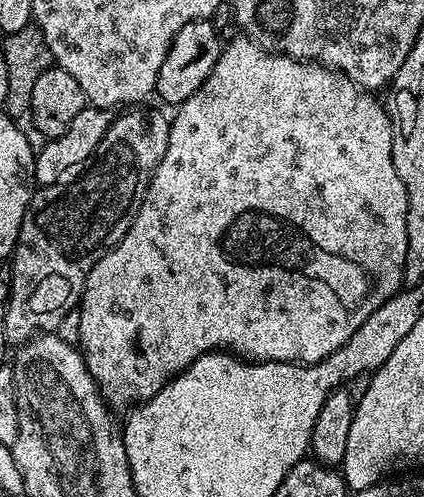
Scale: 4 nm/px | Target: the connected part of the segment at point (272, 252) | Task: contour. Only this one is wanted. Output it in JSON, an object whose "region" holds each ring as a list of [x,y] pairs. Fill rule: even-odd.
{"region":[[[237,36],[229,46],[227,43],[221,49],[218,60],[214,64],[210,76],[206,76],[202,88],[198,88],[198,92],[194,92],[194,96],[190,96],[190,100],[186,100],[181,106],[175,107],[174,113],[171,115],[168,127],[168,147],[158,164],[158,168],[152,173],[152,179],[146,188],[146,196],[138,208],[138,216],[134,216],[134,224],[130,224],[126,236],[122,236],[119,244],[105,252],[102,260],[98,260],[98,264],[94,264],[94,268],[90,268],[90,276],[86,276],[84,295],[81,296],[78,307],[80,311],[80,341],[78,346],[84,355],[84,362],[88,365],[90,376],[96,381],[96,387],[100,389],[100,395],[103,396],[109,407],[124,406],[123,408],[131,408],[146,401],[147,398],[153,398],[167,382],[171,382],[177,374],[180,374],[190,364],[194,364],[194,360],[198,360],[204,354],[227,352],[245,360],[258,362],[294,362],[297,364],[321,362],[334,352],[338,352],[338,348],[342,348],[342,344],[346,344],[346,340],[350,340],[350,336],[354,336],[354,332],[358,332],[360,325],[382,303],[400,293],[404,286],[404,265],[406,264],[408,193],[394,168],[392,120],[388,117],[388,111],[382,102],[376,98],[379,97],[375,93],[361,90],[345,74],[338,74],[334,70],[329,70],[328,67],[320,65],[319,62],[306,62],[288,58],[284,54],[274,54],[271,50],[264,50],[256,45],[250,38]]]}

